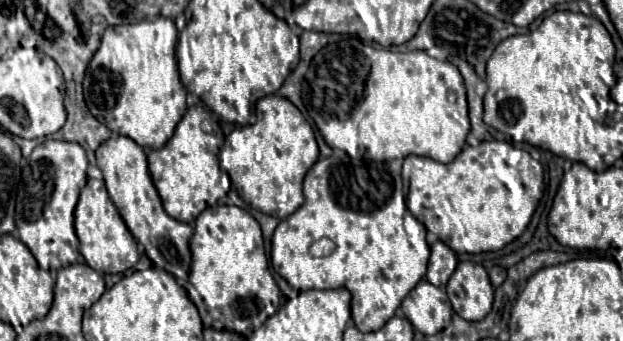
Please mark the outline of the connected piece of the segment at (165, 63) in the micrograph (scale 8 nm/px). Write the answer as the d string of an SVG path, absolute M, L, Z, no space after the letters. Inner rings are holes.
M158 16L152 22L136 22L128 26L110 26L98 52L90 61L109 69L122 78L116 106L110 112L108 126L114 134L132 138L144 148L162 148L174 134L176 124L186 112L186 88L180 82L176 62L178 30L170 18Z

